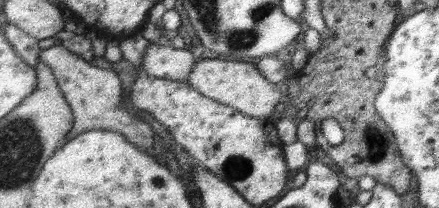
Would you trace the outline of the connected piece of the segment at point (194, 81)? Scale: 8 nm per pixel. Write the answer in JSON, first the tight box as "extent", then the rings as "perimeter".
{"extent":[186,58,284,118],"perimeter":[[[205,58],[195,63],[193,71],[189,74],[186,81],[191,87],[195,88],[201,95],[206,95],[208,98],[215,99],[219,103],[227,104],[228,106],[234,107],[245,115],[255,118],[267,118],[273,114],[273,110],[277,104],[280,104],[284,99],[281,97],[283,93],[277,85],[269,83],[263,74],[258,70],[255,61],[228,61],[220,60],[219,58]]]}

